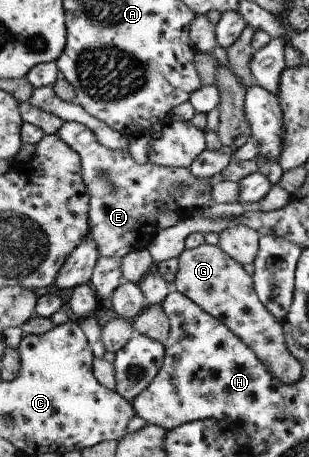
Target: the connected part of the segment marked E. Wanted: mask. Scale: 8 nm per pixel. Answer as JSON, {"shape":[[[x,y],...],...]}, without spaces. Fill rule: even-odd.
{"shape":[[[65,121],[56,134],[70,149],[73,149],[79,155],[81,163],[81,175],[89,197],[89,228],[88,237],[95,241],[97,249],[99,249],[100,257],[117,257],[117,259],[125,258],[129,253],[136,250],[143,250],[153,241],[153,237],[157,234],[157,211],[169,209],[179,214],[180,219],[187,217],[197,217],[203,215],[205,219],[219,219],[219,217],[229,217],[235,219],[237,215],[247,215],[251,211],[274,211],[285,207],[292,198],[291,193],[287,193],[285,189],[281,189],[278,185],[274,185],[267,193],[267,196],[257,203],[231,203],[217,204],[213,201],[210,191],[207,191],[207,183],[209,179],[195,179],[195,175],[191,173],[190,168],[187,169],[171,169],[153,165],[153,163],[143,163],[143,165],[135,162],[133,157],[129,155],[128,149],[123,151],[111,151],[107,147],[97,141],[95,135],[81,123]]]}

